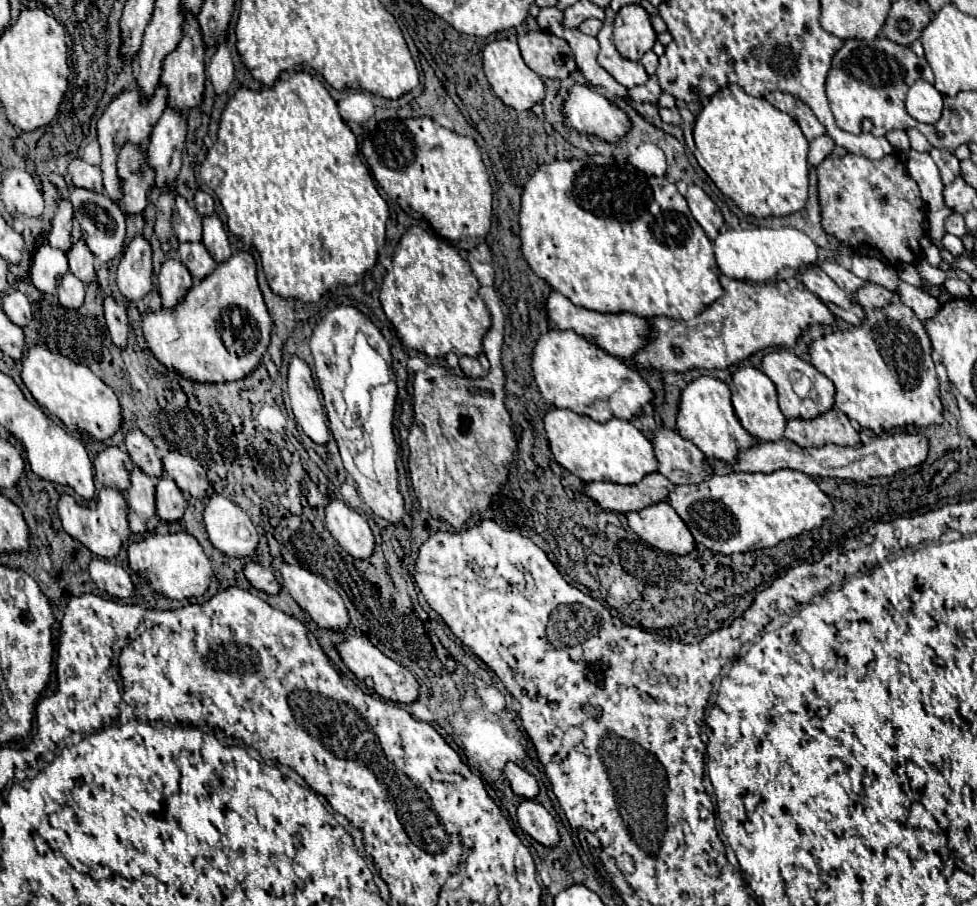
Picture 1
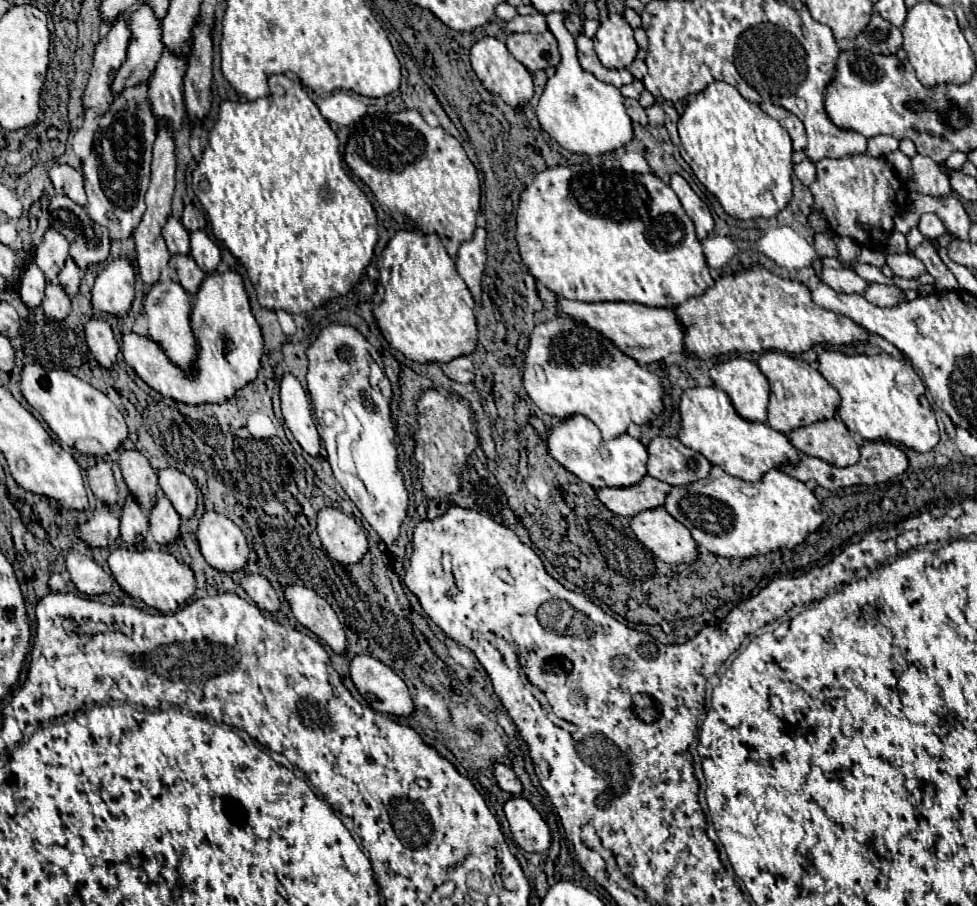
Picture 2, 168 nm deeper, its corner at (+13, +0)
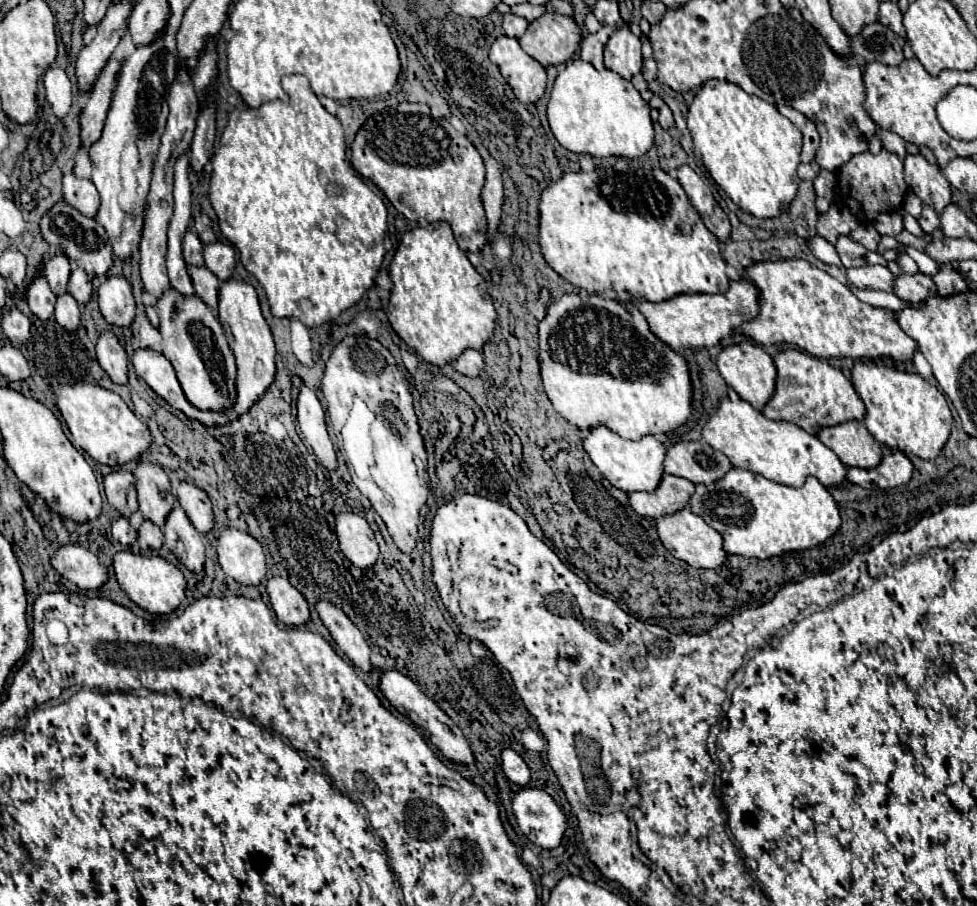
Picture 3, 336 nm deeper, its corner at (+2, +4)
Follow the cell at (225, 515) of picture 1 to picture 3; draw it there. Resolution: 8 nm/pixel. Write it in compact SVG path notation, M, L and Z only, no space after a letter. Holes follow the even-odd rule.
M227 528L217 540L217 556L223 572L245 586L259 586L267 574L261 544L239 530Z

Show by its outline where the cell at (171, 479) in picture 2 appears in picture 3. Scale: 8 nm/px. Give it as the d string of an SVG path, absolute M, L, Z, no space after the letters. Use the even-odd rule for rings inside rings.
M181 482L177 486L177 500L197 532L209 534L213 530L213 524L215 524L213 506L209 496L203 490L199 490L195 484Z

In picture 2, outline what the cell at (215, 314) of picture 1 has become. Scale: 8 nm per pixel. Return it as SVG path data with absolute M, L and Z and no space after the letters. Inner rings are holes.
M216 270L204 278L200 290L194 294L190 326L198 348L192 368L174 364L158 342L136 332L122 336L122 356L126 364L156 392L184 404L224 402L256 378L262 356L262 334L250 310L242 276L236 270Z

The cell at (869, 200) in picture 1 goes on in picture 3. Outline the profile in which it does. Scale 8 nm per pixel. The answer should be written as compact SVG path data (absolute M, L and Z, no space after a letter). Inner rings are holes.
M881 150L879 154L855 154L839 170L839 188L841 204L849 206L859 220L871 222L881 212L893 212L901 208L903 198L907 194L907 184L903 180L903 162L887 150Z

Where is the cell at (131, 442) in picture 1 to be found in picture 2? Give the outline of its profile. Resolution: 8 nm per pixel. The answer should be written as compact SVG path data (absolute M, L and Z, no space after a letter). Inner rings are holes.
M120 450L118 464L130 492L140 498L140 506L150 510L158 492L158 476L150 462L138 450Z

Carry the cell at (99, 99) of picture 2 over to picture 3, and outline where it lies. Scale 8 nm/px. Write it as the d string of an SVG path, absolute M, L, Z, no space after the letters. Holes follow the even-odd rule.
M109 60L89 94L87 106L81 114L81 144L85 150L89 150L101 138L103 124L107 118L107 110L111 106L113 90L117 86L117 74L119 74L121 66L123 66L123 62Z

